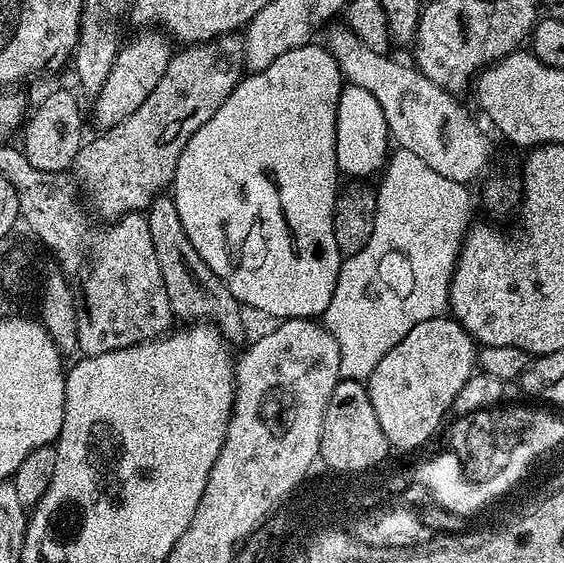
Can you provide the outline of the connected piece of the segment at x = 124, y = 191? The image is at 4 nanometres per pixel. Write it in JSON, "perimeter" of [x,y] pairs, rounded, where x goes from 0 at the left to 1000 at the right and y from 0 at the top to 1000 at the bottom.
{"perimeter":[[[420,60],[383,64],[365,78],[339,78],[309,91],[289,139],[282,139],[275,160],[261,167],[246,195],[218,210],[211,224],[184,229],[160,256],[158,250],[145,254],[126,313],[156,368],[163,375],[167,369],[186,394],[199,394],[229,377],[262,371],[271,353],[305,329],[307,311],[317,295],[317,274],[324,274],[324,259],[332,259],[339,238],[346,238],[346,231],[353,231],[353,224],[360,224],[360,217],[367,217],[367,210],[374,210],[374,202],[395,188],[410,160],[417,160],[417,153],[429,142],[434,123],[434,75]]]}

